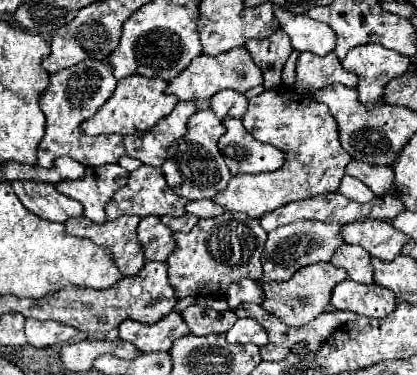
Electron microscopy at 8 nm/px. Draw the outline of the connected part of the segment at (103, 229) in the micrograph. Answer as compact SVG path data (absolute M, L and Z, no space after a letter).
M80 216L70 218L66 222L66 230L72 236L84 236L96 244L106 244L112 250L116 266L124 272L124 276L134 276L140 272L146 260L136 232L138 222L138 216L122 216L106 224L94 224L92 220Z

